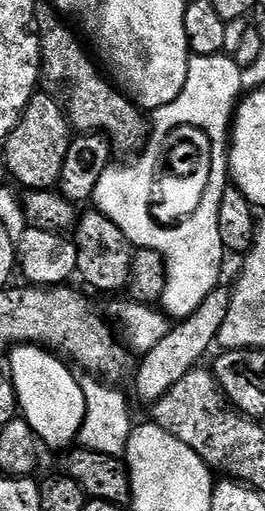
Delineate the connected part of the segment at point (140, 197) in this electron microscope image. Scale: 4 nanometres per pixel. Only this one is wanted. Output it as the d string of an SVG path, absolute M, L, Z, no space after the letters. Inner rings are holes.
M189 55L186 86L182 86L182 94L178 94L174 102L151 113L151 127L155 131L157 128L160 134L153 135L152 142L144 145L133 159L137 159L133 164L113 163L106 174L102 174L92 195L95 207L113 220L114 226L126 234L133 246L158 250L158 254L164 256L168 278L159 303L163 311L176 322L184 321L190 314L194 314L194 310L198 310L198 306L202 306L202 302L206 302L206 298L221 283L220 271L224 268L226 249L222 234L218 234L218 206L225 188L230 184L230 125L244 91L241 68L231 55ZM160 158L164 158L164 168L176 168L178 160L188 160L188 166L192 160L200 160L196 166L206 164L208 168L200 168L200 174L214 174L208 194L204 195L203 207L196 207L191 219L182 226L179 225L179 212L176 210L179 206L177 199L170 194L164 198L164 188L160 182L162 168L160 164L156 165Z

